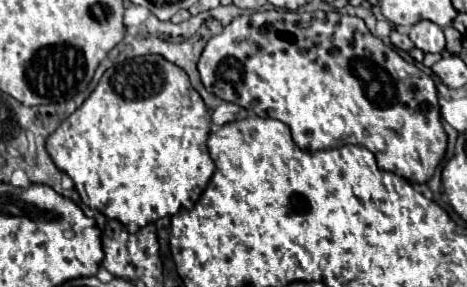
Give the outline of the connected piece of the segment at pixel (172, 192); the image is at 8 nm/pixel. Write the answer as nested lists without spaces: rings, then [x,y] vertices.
[[[145,55],[137,57],[137,61],[109,67],[85,103],[47,137],[47,153],[57,169],[73,179],[85,205],[121,221],[129,233],[137,233],[147,223],[179,209],[191,209],[197,203],[215,171],[207,149],[209,131],[211,113],[191,87],[185,71],[161,55]]]

